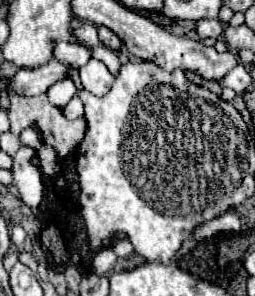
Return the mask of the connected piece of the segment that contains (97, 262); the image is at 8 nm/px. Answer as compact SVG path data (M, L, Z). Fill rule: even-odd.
M104 248L94 254L92 266L94 266L94 274L98 274L98 276L114 270L116 264L118 264L118 256L112 252L112 248Z

